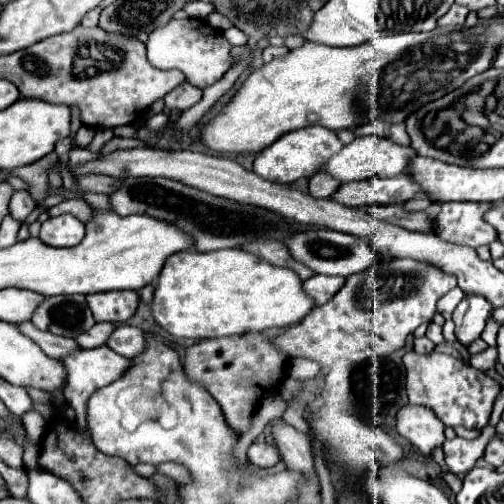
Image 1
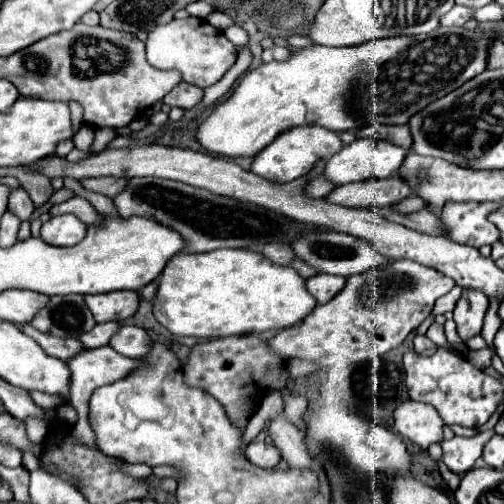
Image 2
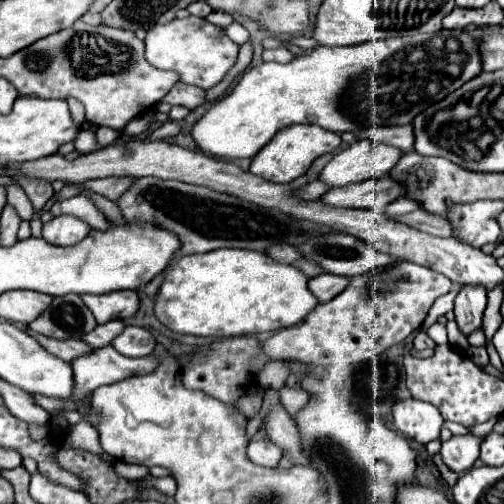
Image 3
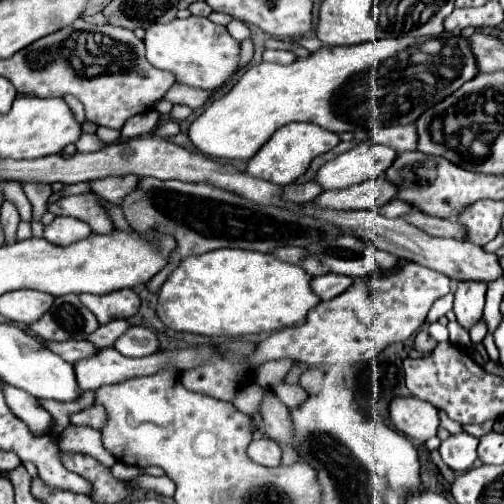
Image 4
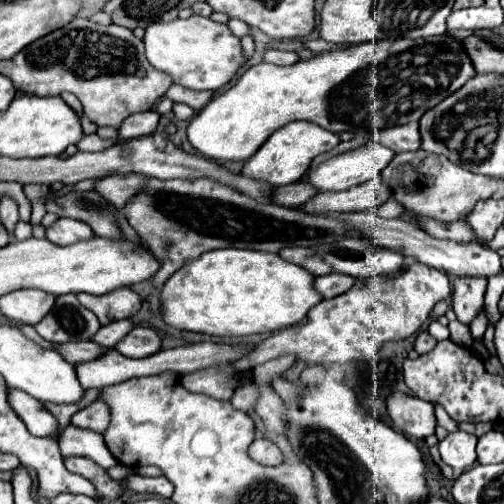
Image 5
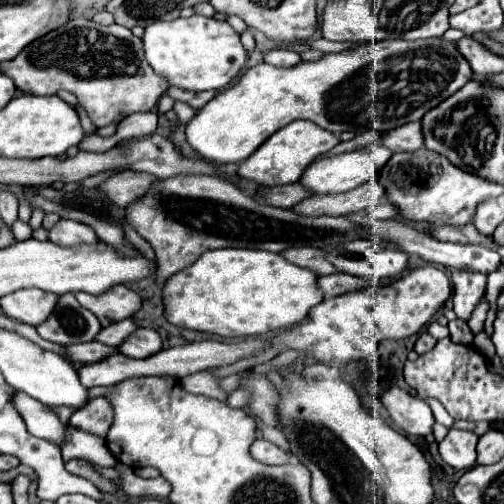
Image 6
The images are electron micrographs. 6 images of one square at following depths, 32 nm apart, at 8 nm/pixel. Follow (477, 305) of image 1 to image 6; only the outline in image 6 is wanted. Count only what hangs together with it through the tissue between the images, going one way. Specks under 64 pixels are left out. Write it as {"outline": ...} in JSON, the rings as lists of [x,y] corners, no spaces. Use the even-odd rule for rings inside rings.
{"outline":[[[450,270],[450,278],[454,284],[454,312],[458,318],[468,320],[474,306],[486,292],[486,274],[484,272],[470,272],[470,270]]]}

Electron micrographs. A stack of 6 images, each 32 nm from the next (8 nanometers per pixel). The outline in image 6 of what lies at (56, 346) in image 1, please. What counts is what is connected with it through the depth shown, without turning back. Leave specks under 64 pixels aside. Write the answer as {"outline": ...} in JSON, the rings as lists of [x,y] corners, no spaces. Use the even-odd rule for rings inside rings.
{"outline":[[[92,340],[92,342],[84,342],[84,344],[66,346],[66,350],[68,350],[68,356],[70,356],[72,360],[80,360],[80,362],[84,362],[84,364],[94,364],[96,360],[106,358],[106,356],[118,352],[118,348],[102,346],[102,344],[98,344],[96,340]]]}

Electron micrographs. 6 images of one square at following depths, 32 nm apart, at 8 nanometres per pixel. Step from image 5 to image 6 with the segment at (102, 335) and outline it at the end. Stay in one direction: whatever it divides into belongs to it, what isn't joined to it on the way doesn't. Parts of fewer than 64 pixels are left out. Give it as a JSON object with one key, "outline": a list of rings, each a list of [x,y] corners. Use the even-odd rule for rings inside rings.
{"outline":[[[124,320],[124,322],[118,322],[118,324],[110,324],[108,328],[102,328],[100,334],[96,336],[98,342],[102,344],[108,344],[108,346],[120,346],[130,334],[134,334],[138,326],[134,324],[134,320]]]}

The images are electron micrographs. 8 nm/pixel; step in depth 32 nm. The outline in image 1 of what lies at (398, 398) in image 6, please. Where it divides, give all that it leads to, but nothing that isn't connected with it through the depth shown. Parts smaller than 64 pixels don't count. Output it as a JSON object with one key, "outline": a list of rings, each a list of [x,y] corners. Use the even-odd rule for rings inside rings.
{"outline":[[[406,404],[396,414],[396,432],[410,440],[416,448],[420,448],[422,454],[430,454],[432,448],[442,446],[444,442],[444,424],[432,408],[418,406],[418,404]]]}

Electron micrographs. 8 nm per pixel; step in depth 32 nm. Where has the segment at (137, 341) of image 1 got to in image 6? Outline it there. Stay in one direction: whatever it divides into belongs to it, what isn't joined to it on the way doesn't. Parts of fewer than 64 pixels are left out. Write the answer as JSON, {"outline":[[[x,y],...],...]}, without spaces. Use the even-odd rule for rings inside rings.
{"outline":[[[138,328],[124,344],[120,344],[120,352],[130,358],[148,358],[162,350],[162,338],[152,328]]]}

